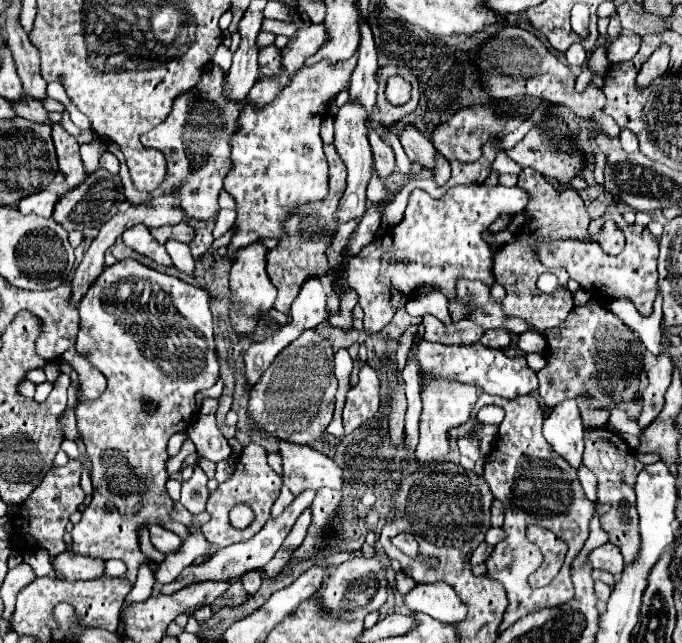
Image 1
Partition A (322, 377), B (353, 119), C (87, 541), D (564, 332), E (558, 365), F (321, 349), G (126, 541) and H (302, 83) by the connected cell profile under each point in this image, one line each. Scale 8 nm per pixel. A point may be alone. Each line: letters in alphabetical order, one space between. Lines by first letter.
A F
B
C G
D E
H

